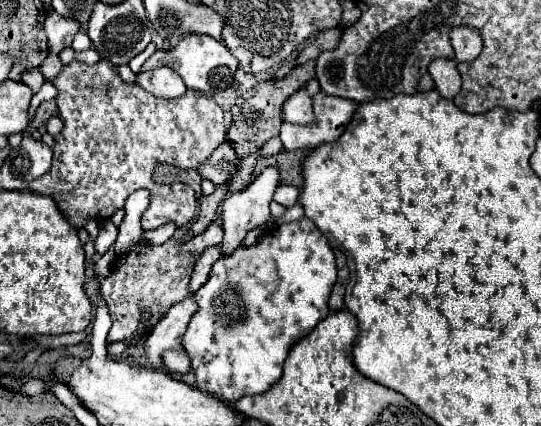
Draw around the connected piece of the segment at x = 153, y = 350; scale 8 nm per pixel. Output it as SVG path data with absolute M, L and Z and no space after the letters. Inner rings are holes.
M189 296L183 302L173 304L169 312L157 322L157 326L149 330L145 338L145 358L149 368L165 370L163 354L169 350L183 350L181 336L195 310L197 310L197 304L193 296Z

